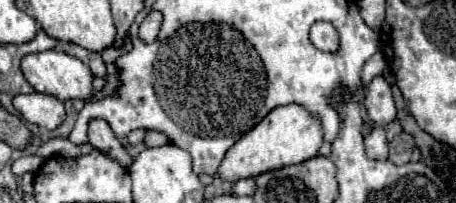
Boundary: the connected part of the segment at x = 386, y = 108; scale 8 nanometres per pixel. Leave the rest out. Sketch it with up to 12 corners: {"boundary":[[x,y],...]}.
{"boundary":[[376,76],[364,96],[368,118],[380,126],[396,118],[392,90]]}

